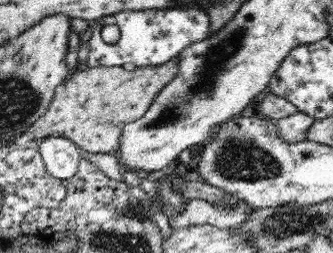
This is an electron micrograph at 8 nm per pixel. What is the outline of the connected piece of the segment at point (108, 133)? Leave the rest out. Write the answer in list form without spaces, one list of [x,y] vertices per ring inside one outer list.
[[[177,58],[158,67],[80,67],[57,87],[48,111],[25,131],[19,132],[18,139],[64,137],[86,153],[116,151],[123,129],[149,111],[153,98],[177,77],[177,73]]]

